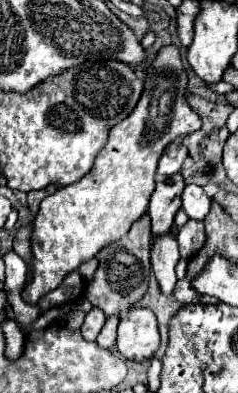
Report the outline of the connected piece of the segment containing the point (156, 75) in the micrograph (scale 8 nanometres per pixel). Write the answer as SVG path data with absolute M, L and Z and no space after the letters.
M167 45L145 71L145 89L135 111L109 131L109 141L95 157L95 167L73 185L57 189L41 201L31 225L31 281L21 297L29 305L57 289L63 279L83 263L97 257L109 243L121 239L143 213L155 187L157 161L163 149L177 137L201 127L201 119L185 101L187 75L179 47Z

